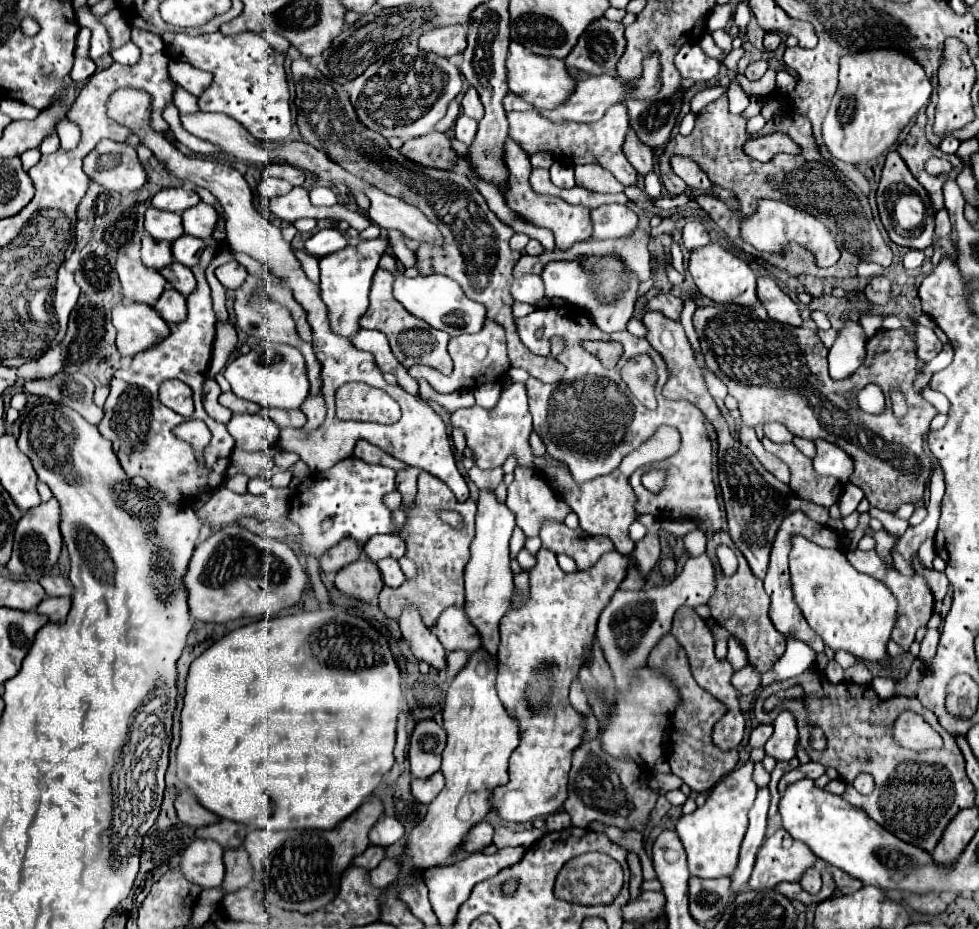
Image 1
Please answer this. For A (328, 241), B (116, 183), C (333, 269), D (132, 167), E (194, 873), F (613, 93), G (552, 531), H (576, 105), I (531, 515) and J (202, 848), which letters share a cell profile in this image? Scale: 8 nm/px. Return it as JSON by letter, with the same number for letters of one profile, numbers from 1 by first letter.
{"A":1,"B":2,"C":3,"D":2,"E":4,"F":5,"G":6,"H":5,"I":7,"J":4}

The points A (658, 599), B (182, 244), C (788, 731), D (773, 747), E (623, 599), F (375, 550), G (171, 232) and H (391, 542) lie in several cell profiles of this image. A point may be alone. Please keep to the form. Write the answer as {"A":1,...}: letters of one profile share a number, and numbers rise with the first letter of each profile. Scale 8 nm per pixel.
{"A":1,"B":2,"C":3,"D":3,"E":1,"F":4,"G":5,"H":4}

